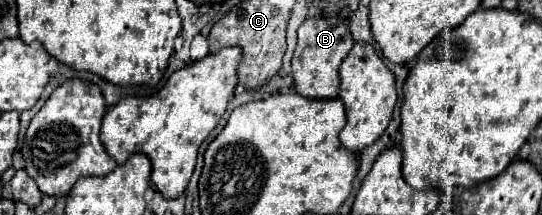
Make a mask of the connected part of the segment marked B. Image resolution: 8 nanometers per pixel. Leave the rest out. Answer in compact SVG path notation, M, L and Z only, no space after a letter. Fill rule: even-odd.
M340 17L308 19L298 29L298 45L292 57L294 91L308 99L334 99L338 97L338 67L354 47L348 25Z

